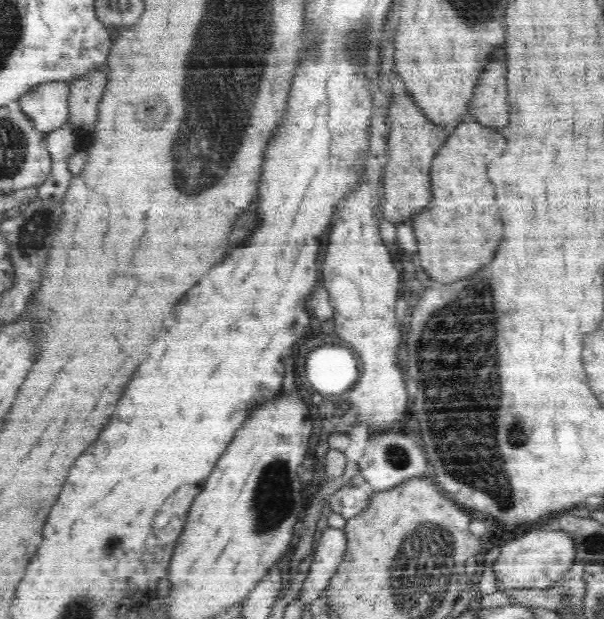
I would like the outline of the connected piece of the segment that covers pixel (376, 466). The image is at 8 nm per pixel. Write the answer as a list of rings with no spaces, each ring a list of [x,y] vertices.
[[[391,430],[383,435],[370,436],[357,464],[360,475],[367,481],[367,487],[371,492],[393,490],[407,480],[430,475],[429,464],[421,444],[413,440],[411,435],[405,434],[405,431],[401,434],[398,430]]]

